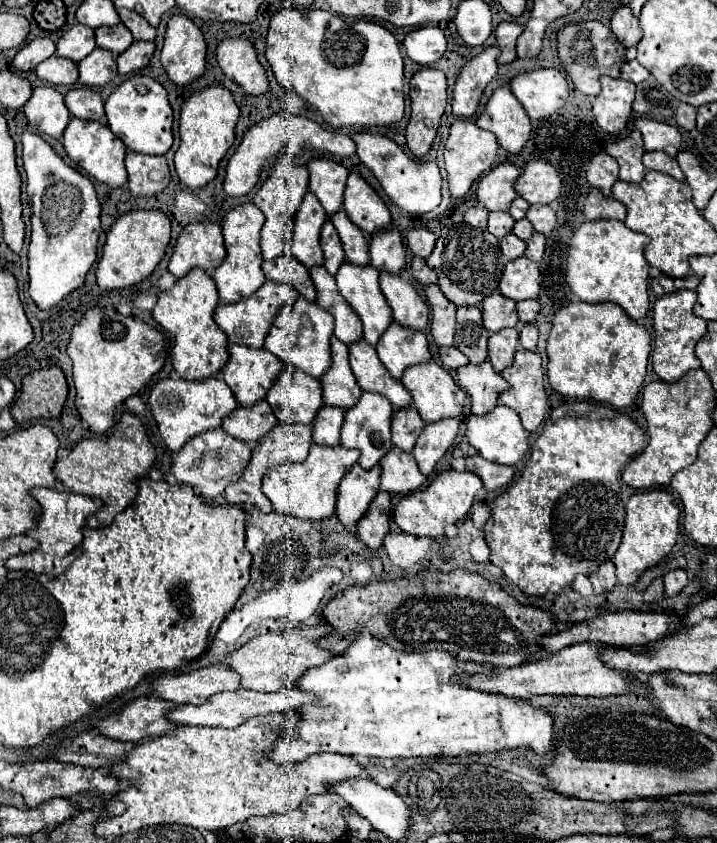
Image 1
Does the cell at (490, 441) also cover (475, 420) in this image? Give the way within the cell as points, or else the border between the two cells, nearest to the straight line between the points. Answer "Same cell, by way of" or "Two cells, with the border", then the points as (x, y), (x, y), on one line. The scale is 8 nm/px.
Same cell, by way of (480, 435)

